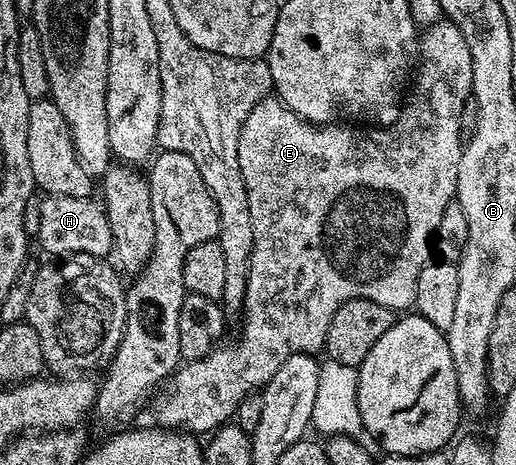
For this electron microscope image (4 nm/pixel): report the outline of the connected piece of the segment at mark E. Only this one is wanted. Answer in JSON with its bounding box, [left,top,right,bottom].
[154,18,472,434]

